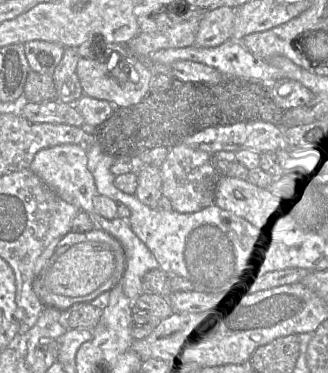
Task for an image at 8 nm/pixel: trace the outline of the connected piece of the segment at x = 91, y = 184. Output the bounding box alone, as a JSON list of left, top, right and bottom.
[29,144,98,213]

